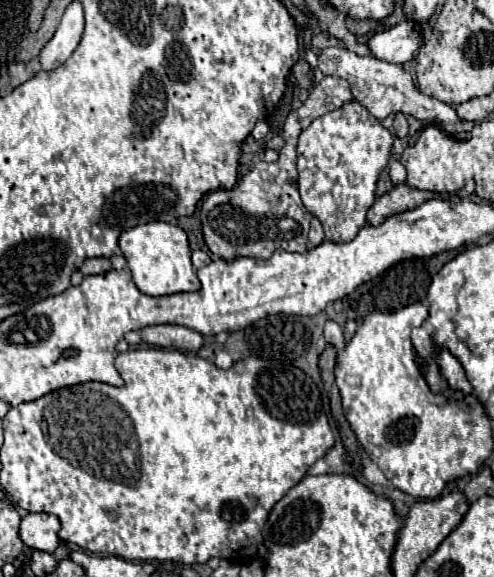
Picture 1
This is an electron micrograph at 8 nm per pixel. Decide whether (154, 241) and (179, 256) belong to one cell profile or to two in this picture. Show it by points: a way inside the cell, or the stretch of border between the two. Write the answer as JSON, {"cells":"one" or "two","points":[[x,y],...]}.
{"cells":"one","points":[[167,248]]}

